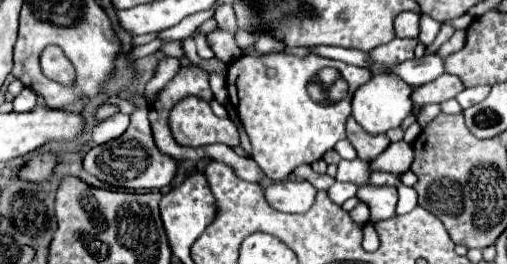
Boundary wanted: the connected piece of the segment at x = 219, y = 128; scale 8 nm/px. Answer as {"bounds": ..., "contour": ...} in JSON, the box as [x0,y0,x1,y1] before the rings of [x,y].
{"bounds":[169,97,239,145],"contour":[[[189,97],[177,103],[169,115],[169,125],[173,129],[173,137],[181,145],[239,145],[239,131],[235,123],[215,117],[211,107],[197,97]]]}

